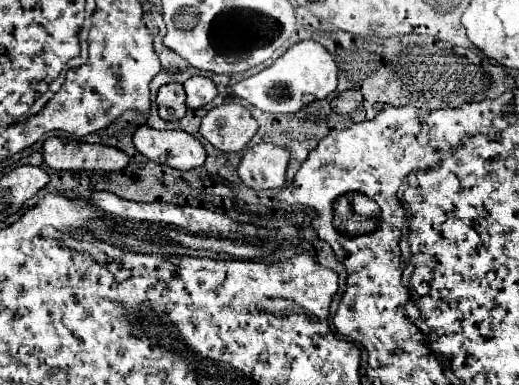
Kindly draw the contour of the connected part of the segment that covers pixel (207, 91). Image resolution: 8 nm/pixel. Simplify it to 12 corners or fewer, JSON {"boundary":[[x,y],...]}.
{"boundary":[[206,76],[184,82],[192,110],[210,104],[218,94]]}

